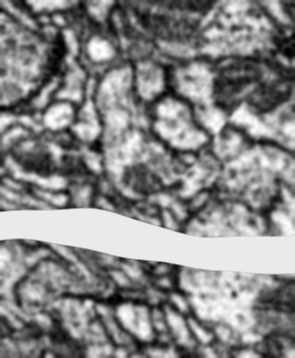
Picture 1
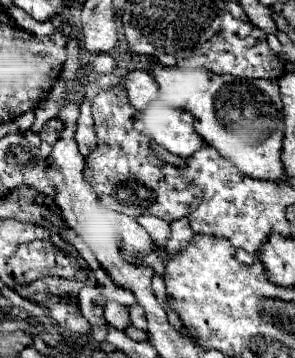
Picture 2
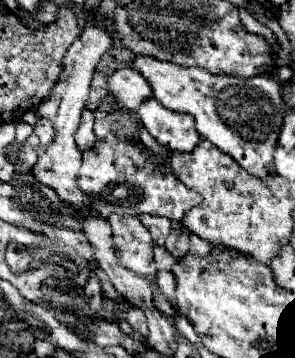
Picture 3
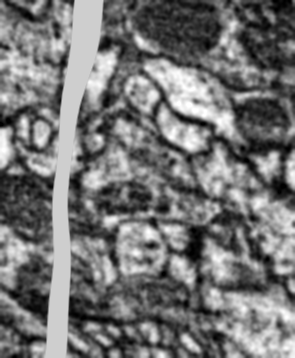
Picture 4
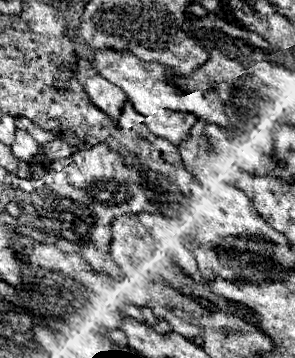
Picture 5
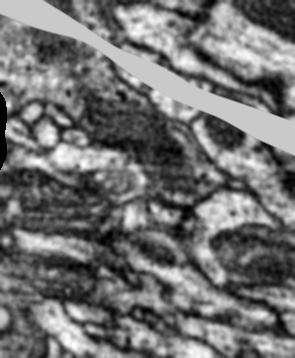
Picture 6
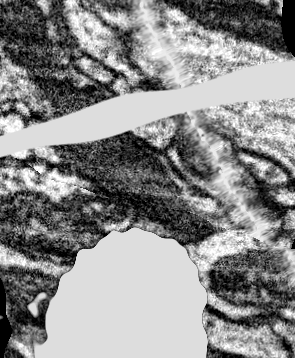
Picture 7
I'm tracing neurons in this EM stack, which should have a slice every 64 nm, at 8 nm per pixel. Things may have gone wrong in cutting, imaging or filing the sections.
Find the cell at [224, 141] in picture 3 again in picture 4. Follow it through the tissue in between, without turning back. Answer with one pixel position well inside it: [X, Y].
[258, 124]

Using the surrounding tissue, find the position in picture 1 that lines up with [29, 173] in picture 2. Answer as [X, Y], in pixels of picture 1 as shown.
[32, 164]

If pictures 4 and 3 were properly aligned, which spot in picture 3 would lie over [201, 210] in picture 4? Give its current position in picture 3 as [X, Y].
[181, 201]

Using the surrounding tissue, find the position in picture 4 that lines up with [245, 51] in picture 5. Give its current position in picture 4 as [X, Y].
[280, 54]

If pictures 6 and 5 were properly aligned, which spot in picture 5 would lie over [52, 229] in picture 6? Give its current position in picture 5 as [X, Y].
[42, 236]

